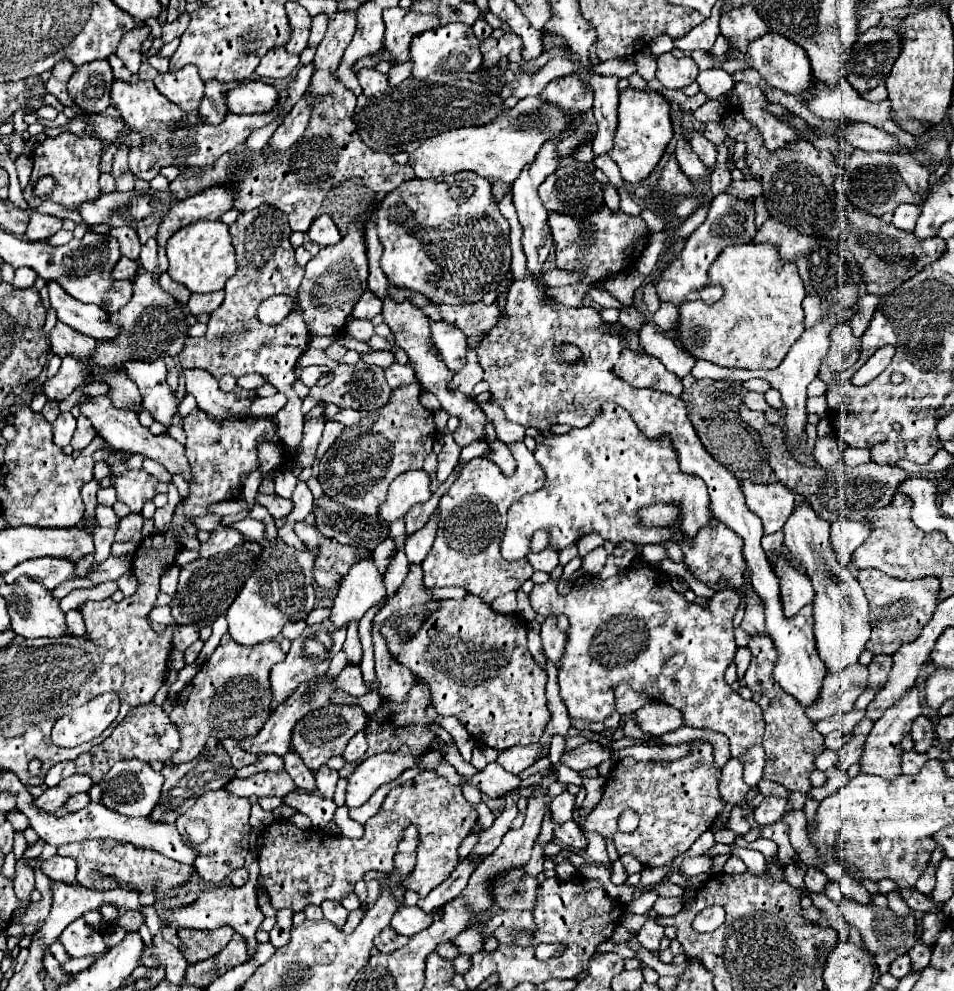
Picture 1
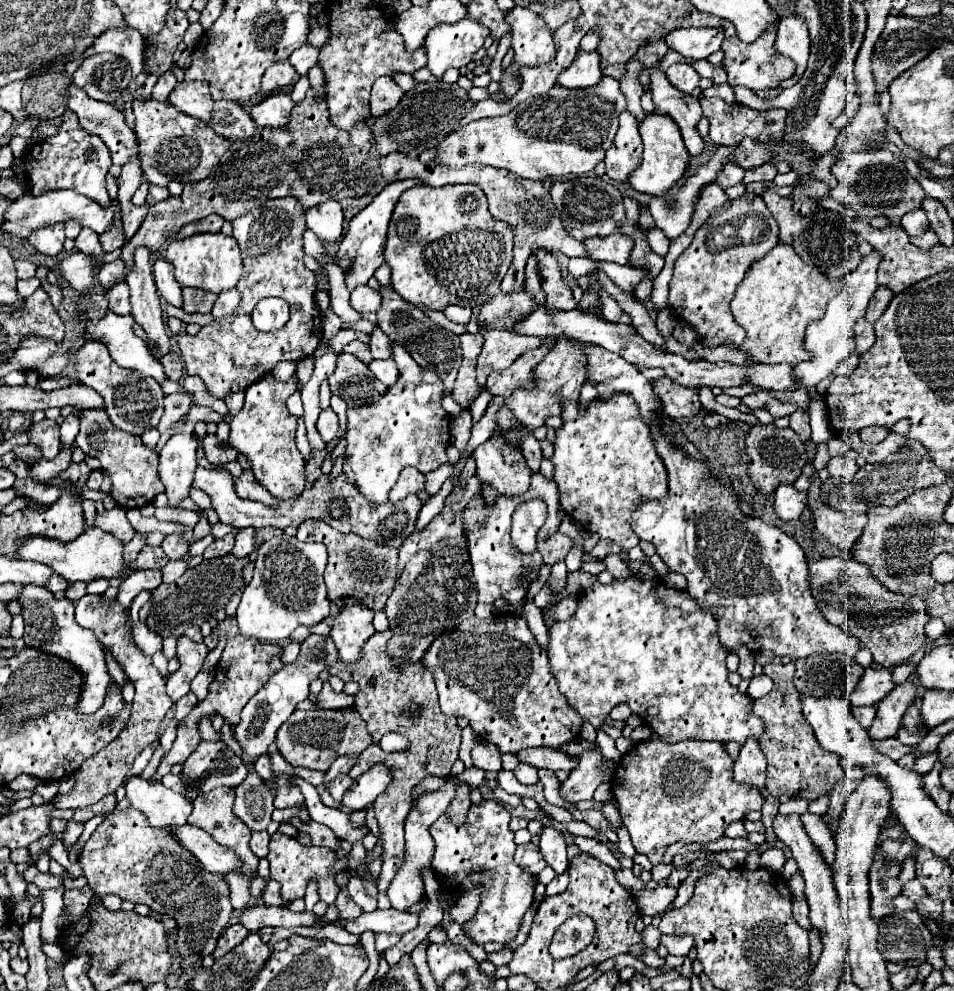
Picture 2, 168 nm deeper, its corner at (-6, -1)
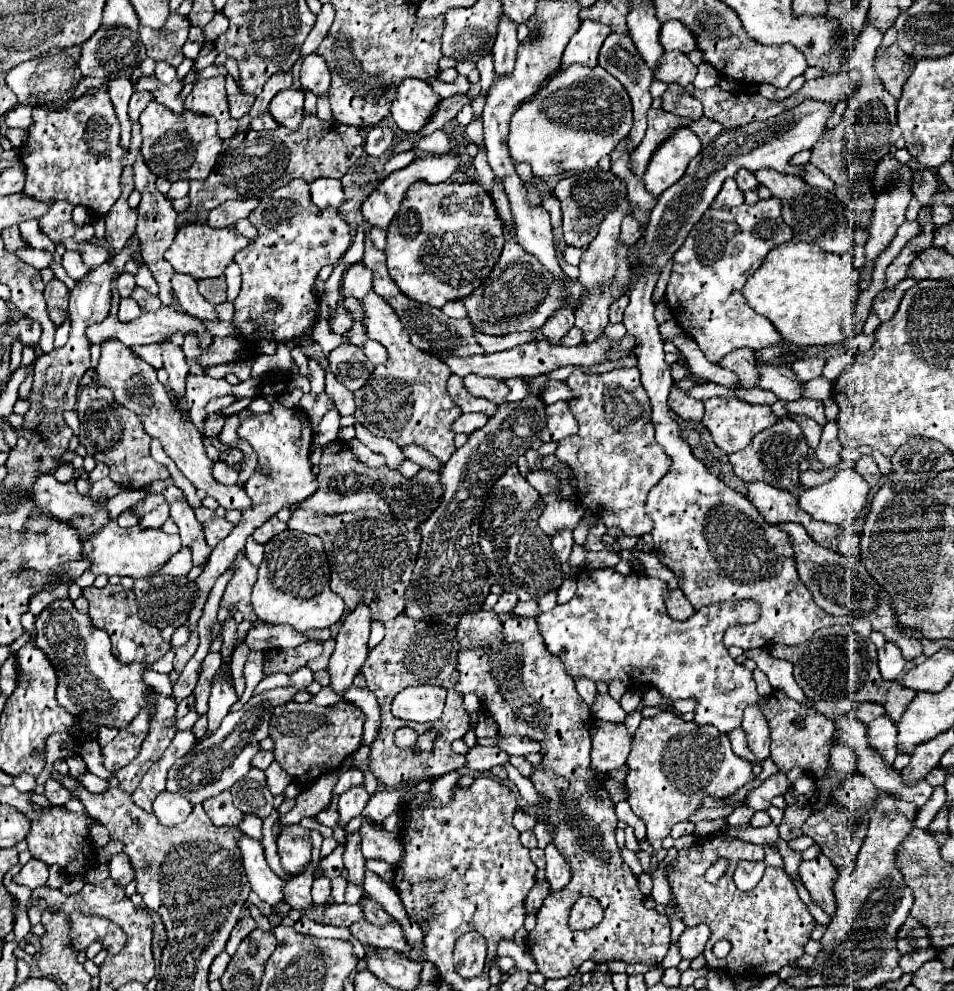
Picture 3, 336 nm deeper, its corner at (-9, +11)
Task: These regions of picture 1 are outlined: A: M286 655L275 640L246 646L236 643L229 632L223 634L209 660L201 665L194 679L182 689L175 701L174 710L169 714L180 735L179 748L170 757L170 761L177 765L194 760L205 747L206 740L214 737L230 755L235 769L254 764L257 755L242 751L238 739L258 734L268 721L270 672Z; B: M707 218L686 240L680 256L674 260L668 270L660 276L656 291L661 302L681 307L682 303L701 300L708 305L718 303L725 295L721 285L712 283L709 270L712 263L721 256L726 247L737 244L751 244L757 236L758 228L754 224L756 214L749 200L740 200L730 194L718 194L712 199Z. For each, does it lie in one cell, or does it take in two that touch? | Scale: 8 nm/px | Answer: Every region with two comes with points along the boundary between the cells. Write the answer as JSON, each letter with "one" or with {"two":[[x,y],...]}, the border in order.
{"A":"one","B":"one"}

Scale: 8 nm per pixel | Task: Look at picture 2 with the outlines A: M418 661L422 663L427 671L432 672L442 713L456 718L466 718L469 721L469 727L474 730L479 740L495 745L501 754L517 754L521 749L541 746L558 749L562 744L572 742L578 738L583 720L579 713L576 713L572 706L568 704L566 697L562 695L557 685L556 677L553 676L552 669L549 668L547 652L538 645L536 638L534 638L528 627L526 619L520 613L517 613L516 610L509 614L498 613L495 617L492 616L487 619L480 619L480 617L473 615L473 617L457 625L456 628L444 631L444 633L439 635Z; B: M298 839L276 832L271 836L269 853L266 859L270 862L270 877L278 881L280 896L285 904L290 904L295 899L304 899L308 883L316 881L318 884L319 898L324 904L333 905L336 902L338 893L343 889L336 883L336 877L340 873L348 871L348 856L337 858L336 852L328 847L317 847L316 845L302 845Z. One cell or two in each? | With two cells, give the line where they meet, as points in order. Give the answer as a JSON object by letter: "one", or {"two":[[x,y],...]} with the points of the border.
{"A":"one","B":"one"}

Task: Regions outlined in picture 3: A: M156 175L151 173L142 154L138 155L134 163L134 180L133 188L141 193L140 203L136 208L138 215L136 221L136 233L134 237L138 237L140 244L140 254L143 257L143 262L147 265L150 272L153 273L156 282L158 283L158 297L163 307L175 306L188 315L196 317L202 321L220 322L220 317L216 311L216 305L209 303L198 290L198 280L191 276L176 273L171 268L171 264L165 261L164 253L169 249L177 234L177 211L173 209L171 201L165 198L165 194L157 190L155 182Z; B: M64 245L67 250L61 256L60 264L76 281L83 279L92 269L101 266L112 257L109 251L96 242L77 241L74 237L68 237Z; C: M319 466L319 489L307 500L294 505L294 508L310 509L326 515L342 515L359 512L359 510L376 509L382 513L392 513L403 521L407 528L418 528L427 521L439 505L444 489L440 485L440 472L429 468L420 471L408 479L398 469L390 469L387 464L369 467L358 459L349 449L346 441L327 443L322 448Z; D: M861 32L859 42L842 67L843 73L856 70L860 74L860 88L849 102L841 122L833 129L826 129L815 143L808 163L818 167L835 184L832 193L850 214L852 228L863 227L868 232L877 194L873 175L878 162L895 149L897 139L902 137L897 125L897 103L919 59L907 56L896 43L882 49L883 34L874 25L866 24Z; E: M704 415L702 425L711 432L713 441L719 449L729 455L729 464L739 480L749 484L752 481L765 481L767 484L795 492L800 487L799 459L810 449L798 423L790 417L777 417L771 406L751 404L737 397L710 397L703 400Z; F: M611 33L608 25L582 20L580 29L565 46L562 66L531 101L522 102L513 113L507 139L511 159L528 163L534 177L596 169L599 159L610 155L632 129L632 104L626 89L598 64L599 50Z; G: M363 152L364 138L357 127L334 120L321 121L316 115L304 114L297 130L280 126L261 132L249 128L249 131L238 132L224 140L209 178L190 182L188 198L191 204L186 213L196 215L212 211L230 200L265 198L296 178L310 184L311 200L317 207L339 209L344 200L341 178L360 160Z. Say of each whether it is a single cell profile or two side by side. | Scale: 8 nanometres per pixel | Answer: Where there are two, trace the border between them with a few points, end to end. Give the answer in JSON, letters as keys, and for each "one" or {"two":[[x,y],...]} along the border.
{"A":{"two":[[176,273],[170,281],[176,304]]},"B":{"two":[[67,249],[75,250],[80,255],[81,260],[91,269]]},"C":"one","D":{"two":[[879,45],[875,49],[873,67],[882,86],[897,99]]},"E":{"two":[[780,419],[761,432],[757,432],[741,450],[737,450],[729,455]]},"F":{"two":[[597,64],[588,66],[586,64],[571,63],[562,66]]},"G":{"two":[[340,180],[320,177],[309,183]]}}

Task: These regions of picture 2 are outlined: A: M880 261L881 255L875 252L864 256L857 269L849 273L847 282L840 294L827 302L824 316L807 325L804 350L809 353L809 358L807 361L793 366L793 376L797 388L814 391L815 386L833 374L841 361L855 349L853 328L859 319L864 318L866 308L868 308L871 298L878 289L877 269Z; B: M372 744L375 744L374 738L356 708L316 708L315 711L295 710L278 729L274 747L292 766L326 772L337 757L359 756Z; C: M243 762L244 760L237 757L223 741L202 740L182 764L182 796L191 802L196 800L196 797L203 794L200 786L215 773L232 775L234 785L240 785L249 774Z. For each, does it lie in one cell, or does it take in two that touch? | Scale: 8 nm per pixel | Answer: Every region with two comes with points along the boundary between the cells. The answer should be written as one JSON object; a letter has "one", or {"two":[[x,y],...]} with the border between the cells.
{"A":"one","B":"one","C":"one"}

